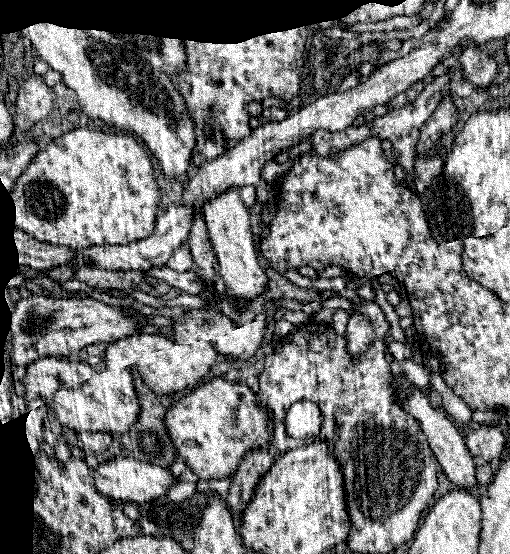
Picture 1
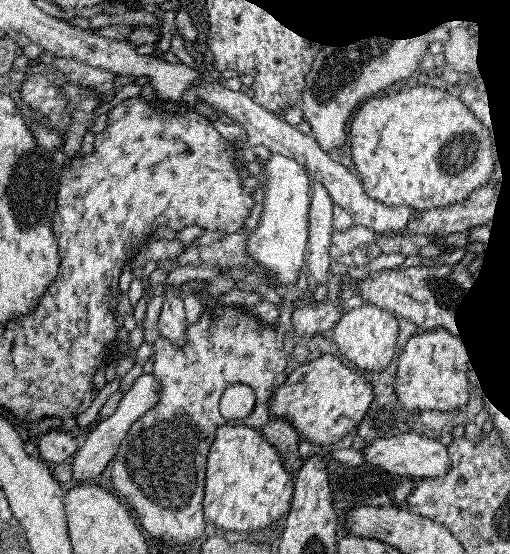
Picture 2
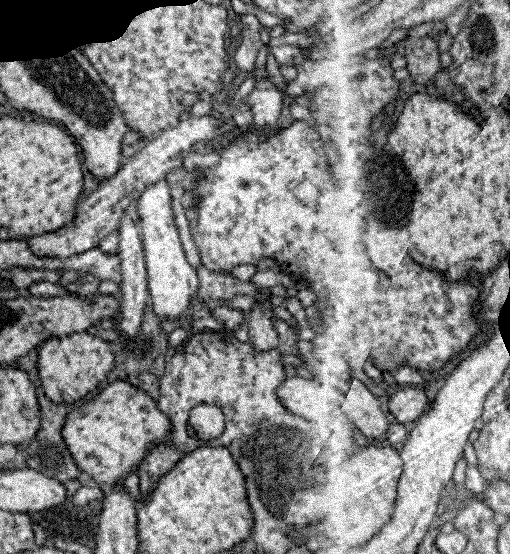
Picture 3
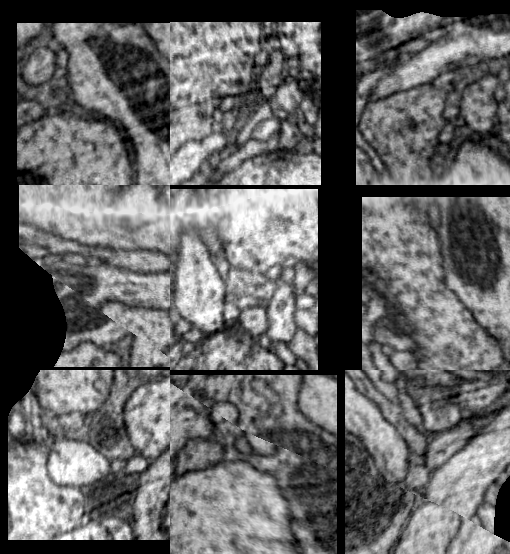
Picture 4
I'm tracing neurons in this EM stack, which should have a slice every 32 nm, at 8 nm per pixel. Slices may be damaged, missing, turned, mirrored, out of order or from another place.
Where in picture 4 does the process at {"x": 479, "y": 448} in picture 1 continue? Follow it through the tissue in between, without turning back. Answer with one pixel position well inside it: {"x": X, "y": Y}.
{"x": 444, "y": 446}

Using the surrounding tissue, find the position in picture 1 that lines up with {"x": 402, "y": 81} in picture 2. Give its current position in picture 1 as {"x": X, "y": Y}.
{"x": 94, "y": 120}

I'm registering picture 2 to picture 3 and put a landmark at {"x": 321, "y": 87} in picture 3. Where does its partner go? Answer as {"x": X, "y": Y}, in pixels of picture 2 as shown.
{"x": 108, "y": 68}

